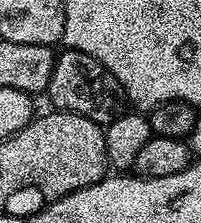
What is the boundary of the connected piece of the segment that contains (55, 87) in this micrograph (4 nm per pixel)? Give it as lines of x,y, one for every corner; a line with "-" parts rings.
65,48
56,53
54,71
50,75
50,83
46,90
46,98
53,110
62,113
73,113
90,119
95,125
101,127
109,125
114,119
118,119
126,109
126,98
122,83
110,75
98,59
86,55
77,49

